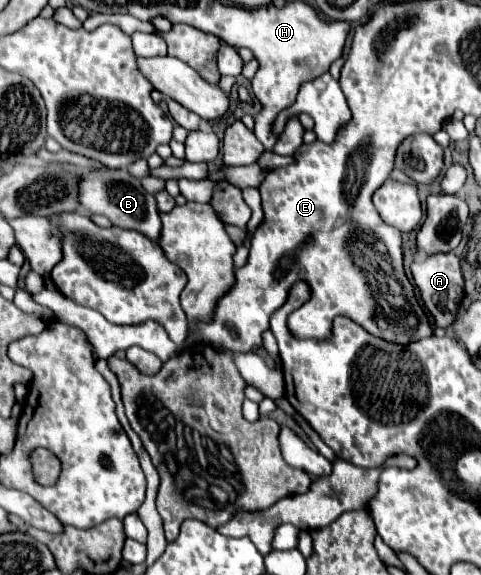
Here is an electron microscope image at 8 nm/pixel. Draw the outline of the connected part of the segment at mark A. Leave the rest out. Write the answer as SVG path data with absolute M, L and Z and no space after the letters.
M451 251L451 253L429 255L427 259L415 261L411 265L411 275L413 275L415 285L419 287L425 309L435 319L435 327L449 327L455 321L459 303L463 299L463 293L461 293L461 267L459 267L457 255Z

